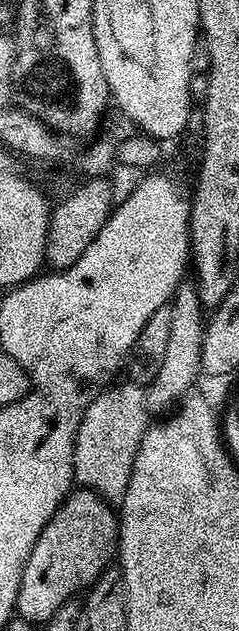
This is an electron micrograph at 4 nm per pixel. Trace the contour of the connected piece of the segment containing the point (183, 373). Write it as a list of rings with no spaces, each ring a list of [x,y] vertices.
[[[184,280],[179,283],[179,289],[175,292],[170,308],[173,312],[173,321],[169,327],[169,341],[165,348],[165,364],[161,364],[157,376],[153,376],[143,395],[143,405],[151,416],[170,415],[183,399],[192,393],[191,385],[194,384],[195,377],[203,370],[201,348],[203,347],[205,307],[201,304],[199,293],[195,290],[194,281]]]

